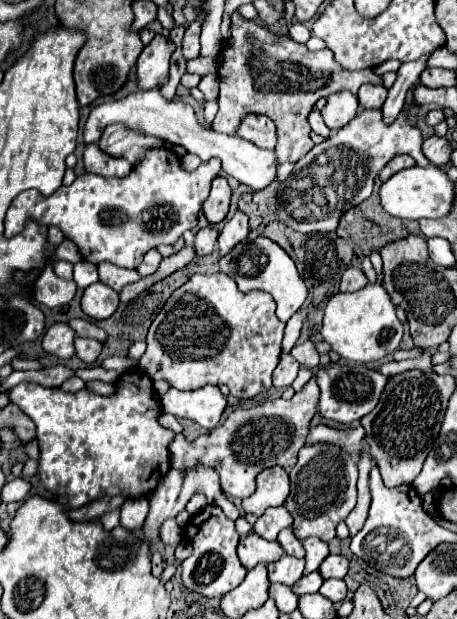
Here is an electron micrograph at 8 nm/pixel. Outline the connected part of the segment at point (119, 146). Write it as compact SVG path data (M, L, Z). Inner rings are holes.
M112 124L104 130L104 136L100 138L98 146L108 152L110 156L124 156L130 160L130 164L136 164L140 156L154 148L154 146L164 146L166 142L156 136L144 136L138 132L132 132L124 128L122 124Z

